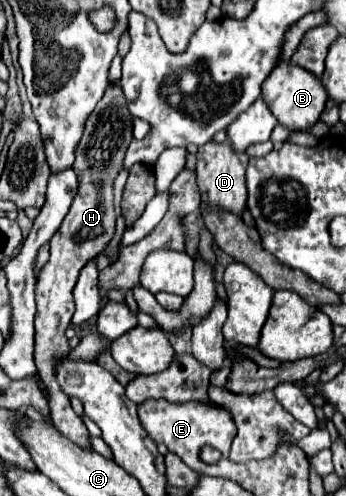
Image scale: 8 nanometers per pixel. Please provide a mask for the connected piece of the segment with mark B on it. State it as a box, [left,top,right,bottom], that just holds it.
[263,61,329,131]

